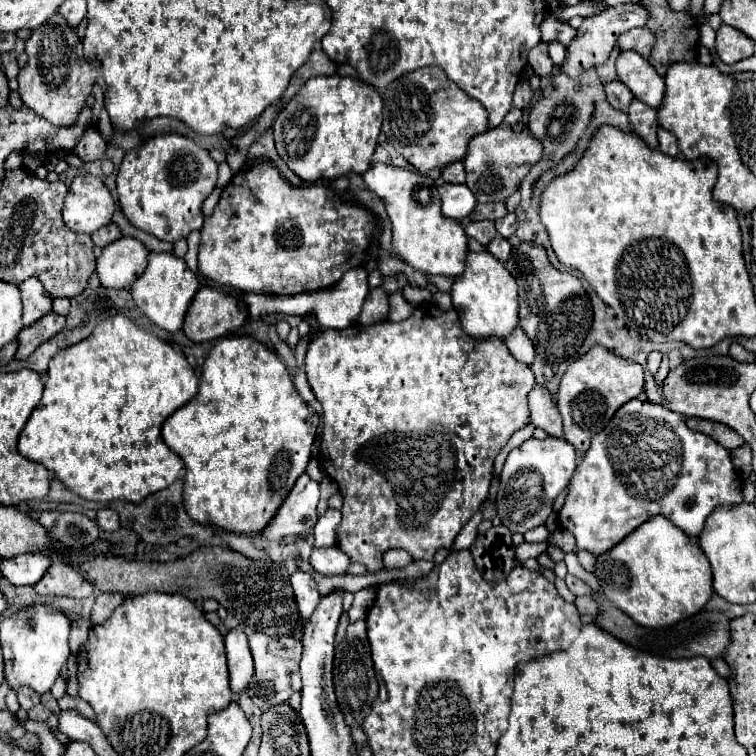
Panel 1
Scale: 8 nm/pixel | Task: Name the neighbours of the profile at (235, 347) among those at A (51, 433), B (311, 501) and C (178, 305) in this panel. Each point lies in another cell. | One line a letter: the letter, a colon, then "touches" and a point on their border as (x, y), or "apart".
A: touches (167, 418)
B: touches (280, 503)
C: apart

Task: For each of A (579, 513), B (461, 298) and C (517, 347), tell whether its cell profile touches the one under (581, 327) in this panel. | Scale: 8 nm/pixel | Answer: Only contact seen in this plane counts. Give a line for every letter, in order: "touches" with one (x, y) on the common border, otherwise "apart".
A: apart
B: touches (517, 291)
C: touches (529, 338)

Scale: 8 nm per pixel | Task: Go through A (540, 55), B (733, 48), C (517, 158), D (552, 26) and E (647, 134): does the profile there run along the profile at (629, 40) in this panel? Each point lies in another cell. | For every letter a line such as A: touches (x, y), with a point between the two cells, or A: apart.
A: apart
B: apart
C: apart
D: apart
E: apart

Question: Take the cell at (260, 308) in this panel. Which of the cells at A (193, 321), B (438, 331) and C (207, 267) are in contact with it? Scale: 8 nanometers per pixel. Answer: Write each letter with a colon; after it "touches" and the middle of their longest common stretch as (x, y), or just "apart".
A: touches (248, 308)
B: touches (338, 328)
C: touches (305, 291)

